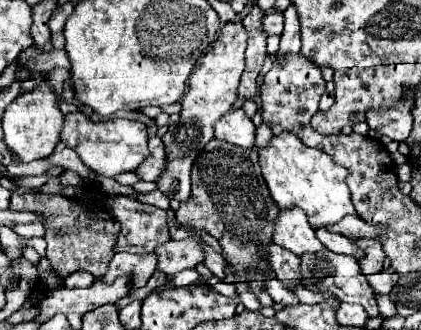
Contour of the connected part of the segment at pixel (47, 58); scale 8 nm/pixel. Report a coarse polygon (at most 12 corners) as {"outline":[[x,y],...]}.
{"outline":[[28,47],[18,63],[46,73],[52,67],[70,69],[66,51]]}

